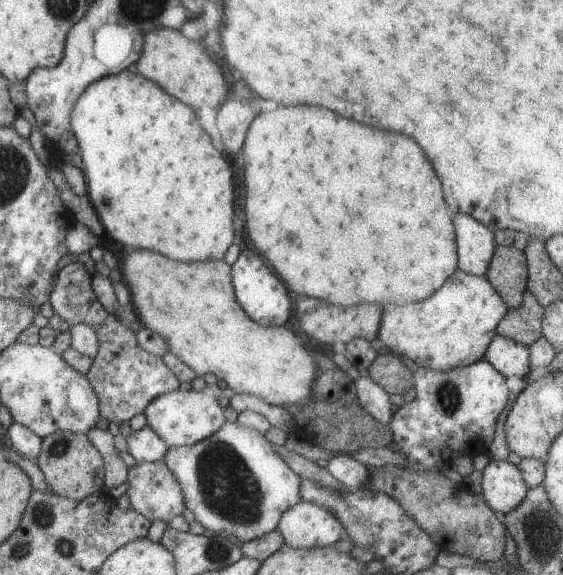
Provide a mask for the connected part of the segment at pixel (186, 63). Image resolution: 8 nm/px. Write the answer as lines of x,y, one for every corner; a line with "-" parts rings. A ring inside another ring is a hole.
160,27
144,34
143,52
137,62
137,68
138,74
149,78
170,96
194,110
206,105
216,108
227,102
229,87
225,83
221,66
199,41
190,40
179,29

